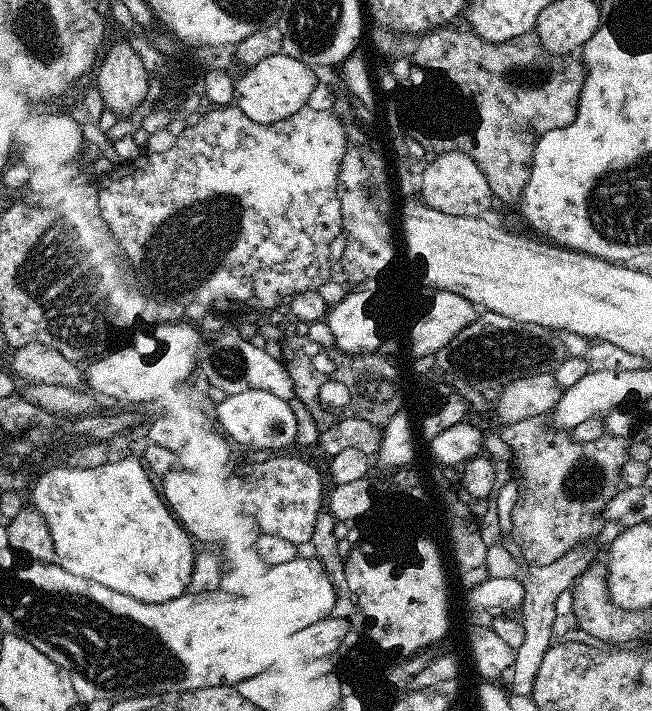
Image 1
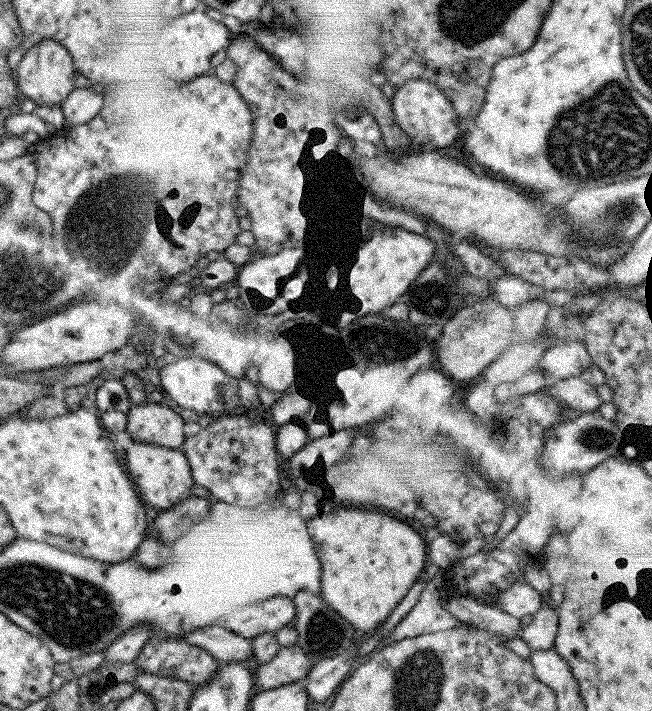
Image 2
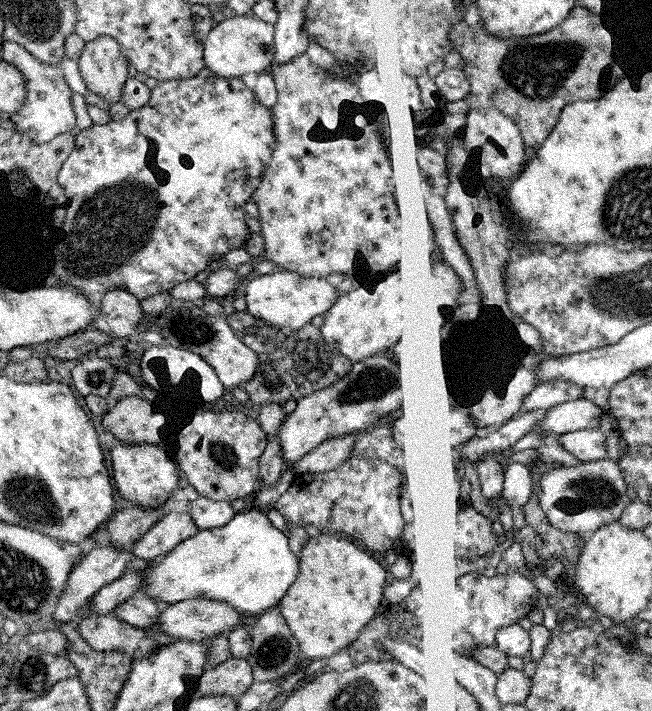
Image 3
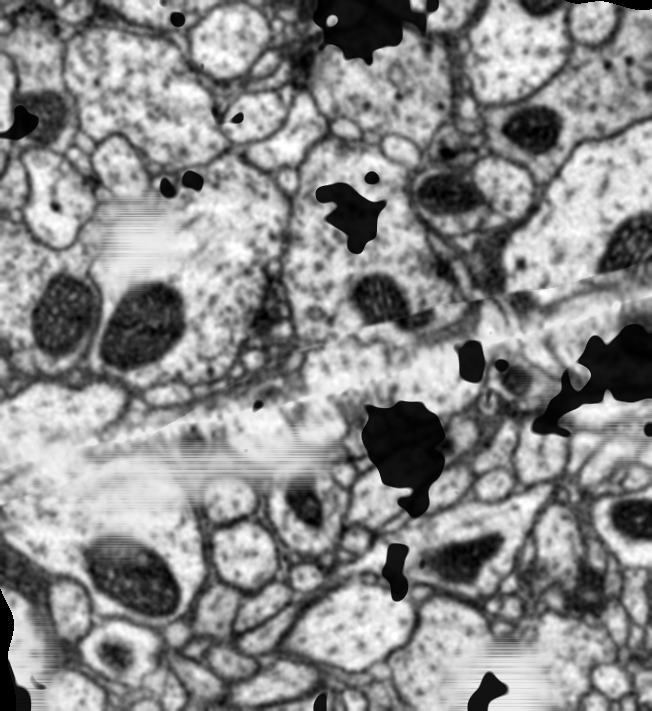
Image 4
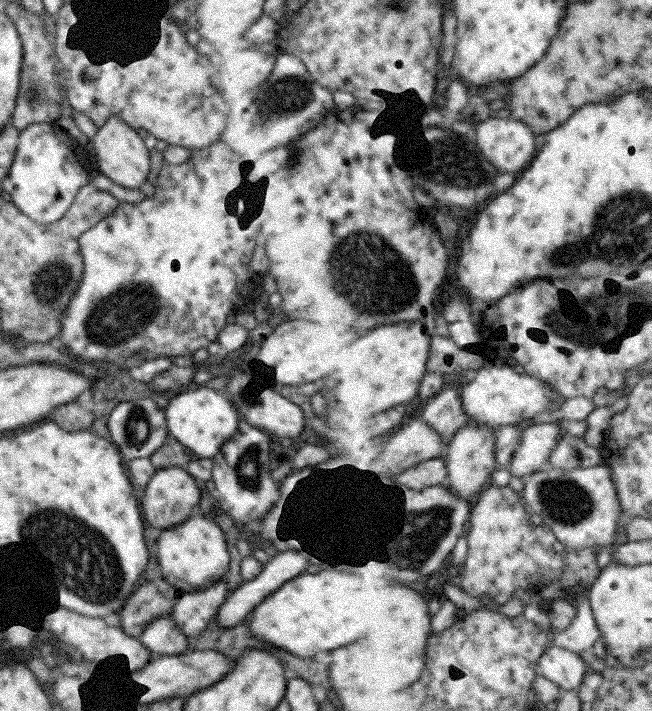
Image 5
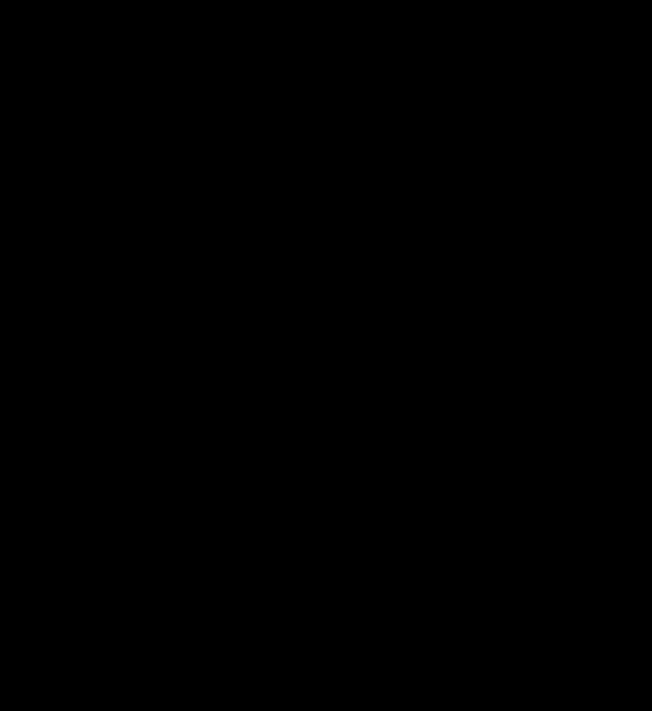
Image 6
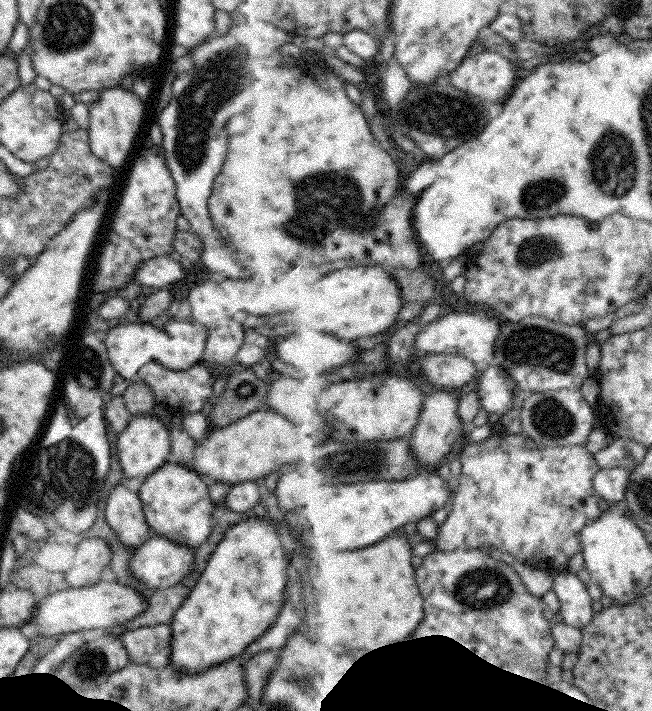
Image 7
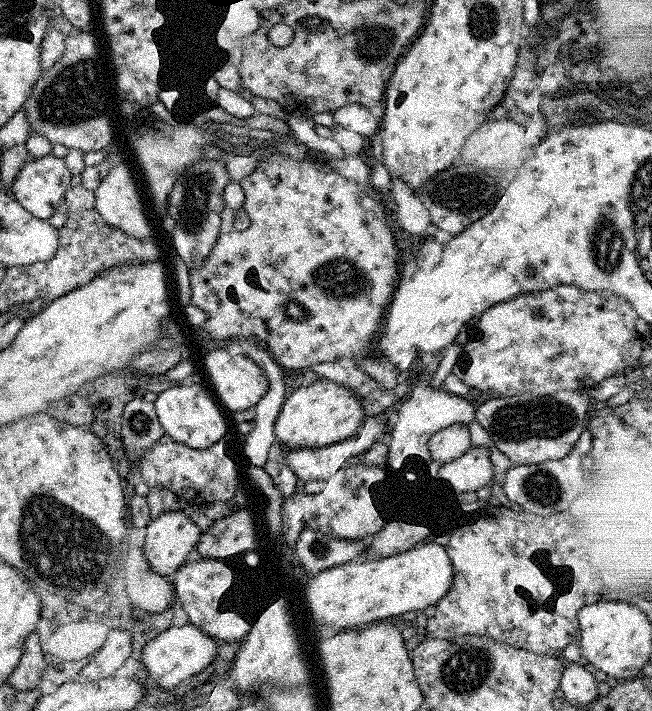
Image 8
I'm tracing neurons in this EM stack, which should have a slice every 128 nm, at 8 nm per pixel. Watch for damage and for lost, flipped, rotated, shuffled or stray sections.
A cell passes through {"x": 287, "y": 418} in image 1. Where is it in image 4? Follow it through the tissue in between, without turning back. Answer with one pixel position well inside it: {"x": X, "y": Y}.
{"x": 256, "y": 435}

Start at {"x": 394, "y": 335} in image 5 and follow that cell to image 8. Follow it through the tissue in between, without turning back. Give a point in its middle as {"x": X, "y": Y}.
{"x": 325, "y": 413}

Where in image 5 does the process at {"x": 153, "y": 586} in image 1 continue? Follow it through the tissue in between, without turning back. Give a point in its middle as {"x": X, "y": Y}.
{"x": 57, "y": 506}

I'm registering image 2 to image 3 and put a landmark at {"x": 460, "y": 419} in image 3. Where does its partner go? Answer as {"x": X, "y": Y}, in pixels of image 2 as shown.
{"x": 423, "y": 390}

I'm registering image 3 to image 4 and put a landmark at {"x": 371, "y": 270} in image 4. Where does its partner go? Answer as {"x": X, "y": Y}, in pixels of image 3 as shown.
{"x": 337, "y": 204}

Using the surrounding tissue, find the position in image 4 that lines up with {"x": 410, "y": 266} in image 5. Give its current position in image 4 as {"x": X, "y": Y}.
{"x": 418, "y": 301}

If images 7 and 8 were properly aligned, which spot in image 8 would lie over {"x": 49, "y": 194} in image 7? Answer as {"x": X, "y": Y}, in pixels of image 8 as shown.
{"x": 58, "y": 251}

